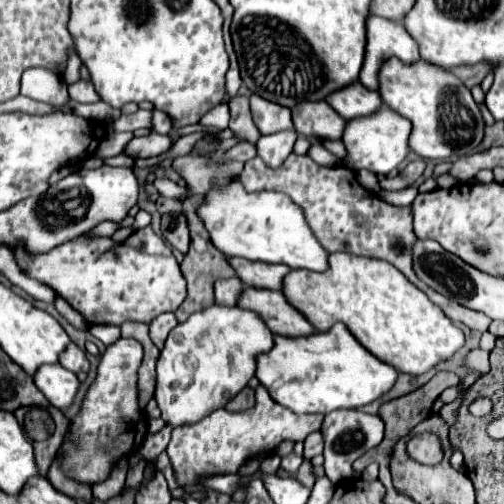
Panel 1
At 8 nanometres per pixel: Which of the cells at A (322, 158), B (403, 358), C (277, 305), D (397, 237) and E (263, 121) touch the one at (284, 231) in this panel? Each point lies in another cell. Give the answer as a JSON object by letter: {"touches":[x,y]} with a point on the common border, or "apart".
{"A":"apart","B":{"touches":[313,270]},"C":"apart","D":{"touches":[291,201]},"E":"apart"}

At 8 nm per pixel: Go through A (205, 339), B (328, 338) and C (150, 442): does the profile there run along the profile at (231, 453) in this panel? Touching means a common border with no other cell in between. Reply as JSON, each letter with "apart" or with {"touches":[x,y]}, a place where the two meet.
{"A":{"touches":[200,419]},"B":{"touches":[286,406]},"C":{"touches":[170,439]}}

